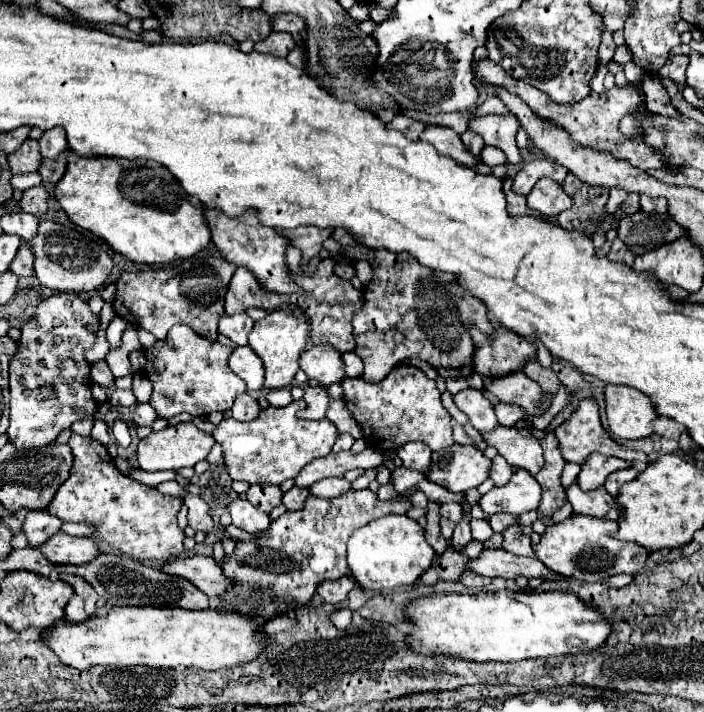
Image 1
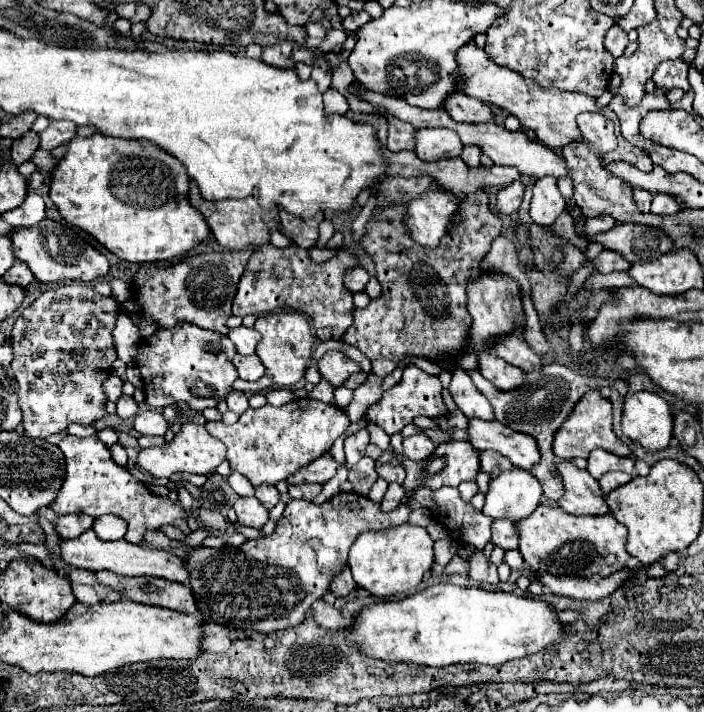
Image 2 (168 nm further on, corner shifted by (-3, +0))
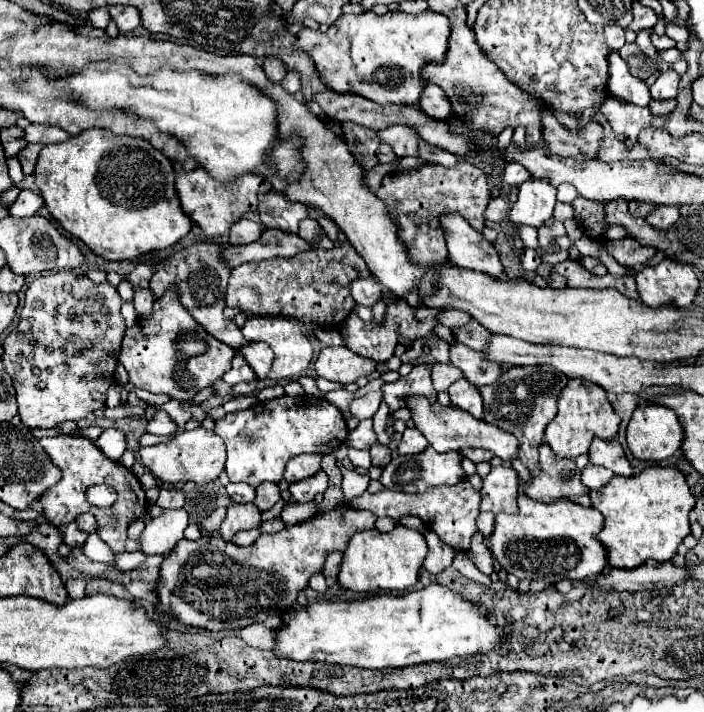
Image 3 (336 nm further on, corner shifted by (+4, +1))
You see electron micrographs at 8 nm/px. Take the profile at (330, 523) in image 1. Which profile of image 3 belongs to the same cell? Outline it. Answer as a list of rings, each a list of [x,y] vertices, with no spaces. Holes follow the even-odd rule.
[[[342,503],[330,511],[320,511],[314,517],[302,523],[286,523],[278,533],[260,535],[252,545],[238,547],[222,537],[202,537],[200,541],[182,539],[170,555],[164,557],[160,567],[158,583],[158,607],[162,611],[172,611],[182,623],[192,627],[202,627],[212,633],[234,633],[242,627],[268,623],[268,619],[280,619],[286,609],[296,605],[300,591],[308,587],[308,581],[314,573],[320,573],[326,561],[326,555],[332,551],[344,551],[348,539],[362,529],[372,529],[376,517],[370,511],[360,511]]]

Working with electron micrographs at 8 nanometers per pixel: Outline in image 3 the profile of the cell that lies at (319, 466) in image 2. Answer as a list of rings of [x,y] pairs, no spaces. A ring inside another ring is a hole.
[[[298,455],[288,461],[288,465],[284,469],[284,479],[288,483],[294,483],[294,481],[302,481],[306,477],[312,477],[322,469],[320,461],[322,461],[322,455]]]

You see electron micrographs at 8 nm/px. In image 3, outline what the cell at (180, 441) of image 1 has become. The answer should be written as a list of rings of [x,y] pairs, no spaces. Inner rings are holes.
[[[198,427],[192,431],[182,431],[172,441],[158,443],[152,447],[140,447],[138,459],[146,467],[146,471],[152,473],[162,483],[172,483],[172,485],[176,485],[180,481],[208,483],[208,481],[216,479],[220,475],[220,471],[224,469],[226,447],[224,447],[222,439],[218,439],[218,435],[214,435],[214,431]]]

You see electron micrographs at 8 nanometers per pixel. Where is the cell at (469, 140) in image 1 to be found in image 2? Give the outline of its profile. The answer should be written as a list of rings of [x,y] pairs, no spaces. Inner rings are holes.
[[[463,146],[461,160],[463,160],[469,168],[477,168],[477,166],[481,164],[481,150],[479,150],[477,146]]]

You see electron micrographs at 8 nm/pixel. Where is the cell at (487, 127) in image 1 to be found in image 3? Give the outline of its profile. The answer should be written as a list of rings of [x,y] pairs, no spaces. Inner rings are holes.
[[[428,83],[426,87],[424,87],[424,93],[422,93],[422,97],[420,97],[420,109],[426,113],[426,115],[430,115],[430,117],[434,117],[434,119],[450,119],[452,115],[454,115],[454,111],[452,111],[452,103],[450,103],[450,99],[446,97],[446,93],[442,93],[442,89],[438,87],[438,85],[434,85],[434,83]]]

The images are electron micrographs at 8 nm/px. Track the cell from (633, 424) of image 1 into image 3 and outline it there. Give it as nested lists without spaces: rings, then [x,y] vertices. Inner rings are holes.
[[[638,405],[628,423],[626,441],[640,461],[662,461],[682,443],[682,427],[674,411],[664,405]]]

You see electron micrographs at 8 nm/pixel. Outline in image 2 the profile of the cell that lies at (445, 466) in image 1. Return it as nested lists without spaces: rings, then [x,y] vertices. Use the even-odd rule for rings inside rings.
[[[449,442],[449,444],[439,444],[435,448],[435,452],[421,460],[421,462],[413,462],[413,460],[403,460],[401,466],[405,468],[407,476],[403,480],[403,488],[415,492],[417,488],[443,488],[443,486],[459,486],[463,480],[475,478],[479,472],[479,452],[469,444],[469,442]]]

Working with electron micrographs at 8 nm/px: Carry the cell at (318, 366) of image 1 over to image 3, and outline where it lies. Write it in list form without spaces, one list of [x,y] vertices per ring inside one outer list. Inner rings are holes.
[[[324,347],[314,363],[320,377],[336,383],[354,383],[376,369],[376,363],[350,351],[348,347]]]

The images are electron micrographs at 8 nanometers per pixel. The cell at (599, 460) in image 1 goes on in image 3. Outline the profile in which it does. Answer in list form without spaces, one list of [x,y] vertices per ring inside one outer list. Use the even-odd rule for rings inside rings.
[[[594,439],[590,445],[590,451],[588,451],[588,457],[590,457],[590,463],[606,467],[614,475],[622,475],[622,477],[632,475],[632,465],[626,459],[626,453],[616,439],[614,441]]]

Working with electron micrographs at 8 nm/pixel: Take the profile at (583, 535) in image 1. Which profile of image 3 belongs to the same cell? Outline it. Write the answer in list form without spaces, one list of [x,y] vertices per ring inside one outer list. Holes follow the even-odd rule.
[[[526,495],[518,497],[518,513],[516,515],[496,515],[494,533],[490,537],[490,551],[500,561],[508,573],[518,579],[546,579],[548,583],[556,583],[562,579],[572,581],[590,581],[608,565],[606,547],[598,541],[598,533],[602,531],[604,517],[600,511],[590,507],[578,507],[576,503],[540,503]]]

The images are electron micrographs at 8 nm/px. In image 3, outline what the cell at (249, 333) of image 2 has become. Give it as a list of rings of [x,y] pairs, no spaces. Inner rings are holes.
[[[246,341],[242,347],[236,349],[246,363],[256,371],[258,379],[266,379],[272,363],[272,351],[264,341]]]

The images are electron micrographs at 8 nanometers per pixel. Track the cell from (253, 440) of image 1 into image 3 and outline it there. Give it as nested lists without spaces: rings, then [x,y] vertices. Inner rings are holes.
[[[284,395],[280,399],[264,401],[244,411],[228,413],[214,423],[214,433],[222,437],[228,449],[226,473],[230,481],[244,481],[256,487],[262,481],[278,483],[282,479],[284,465],[296,455],[332,453],[346,441],[348,427],[342,413],[326,399],[310,395]]]

